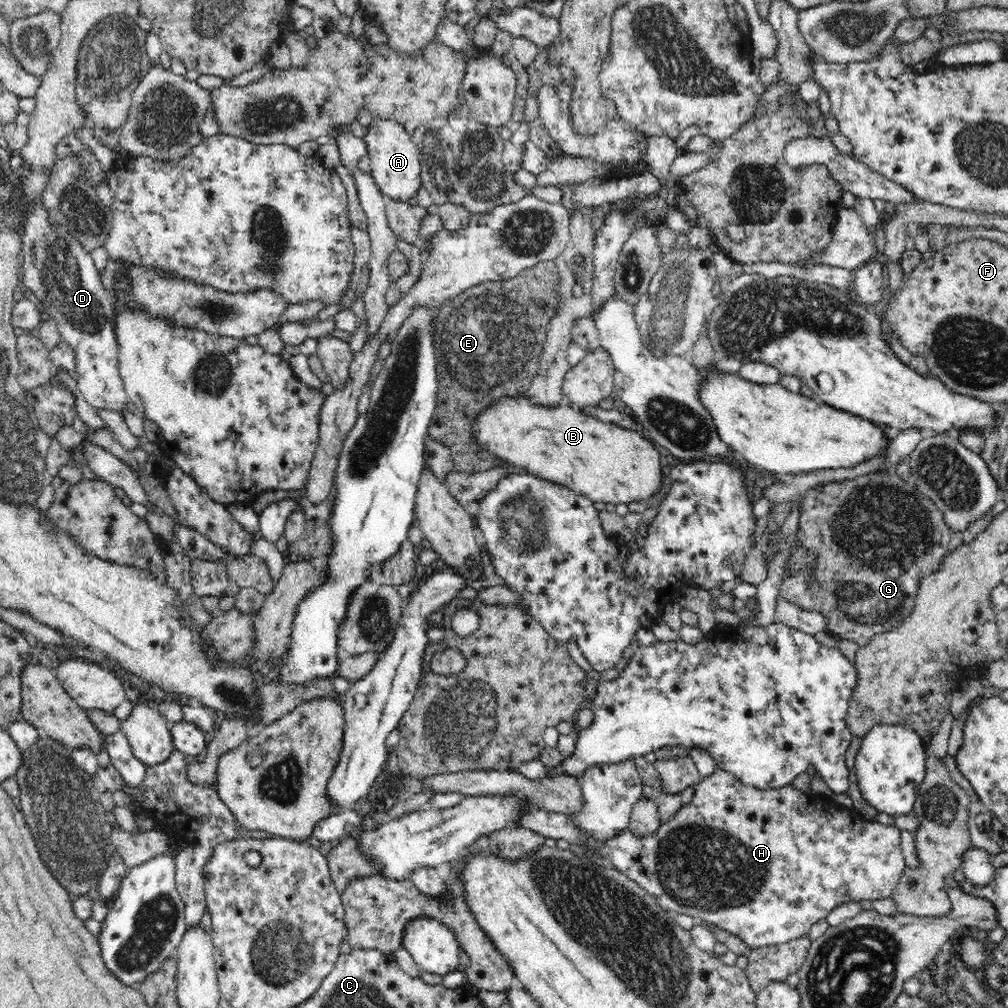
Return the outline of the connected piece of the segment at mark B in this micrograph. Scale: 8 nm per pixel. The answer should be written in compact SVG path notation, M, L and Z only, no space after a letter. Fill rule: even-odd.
M522 394L518 398L502 398L486 409L471 426L471 435L484 450L496 454L502 463L515 470L526 471L541 479L568 487L595 503L638 502L650 498L662 484L662 464L654 443L638 427L625 429L584 414L570 404L540 406Z

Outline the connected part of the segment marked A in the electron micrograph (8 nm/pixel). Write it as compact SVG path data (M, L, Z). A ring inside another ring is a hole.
M375 119L366 129L363 140L368 146L368 156L371 161L370 176L380 187L381 194L386 199L407 202L419 193L422 187L420 151L413 142L411 133L408 133L400 123L384 119Z

